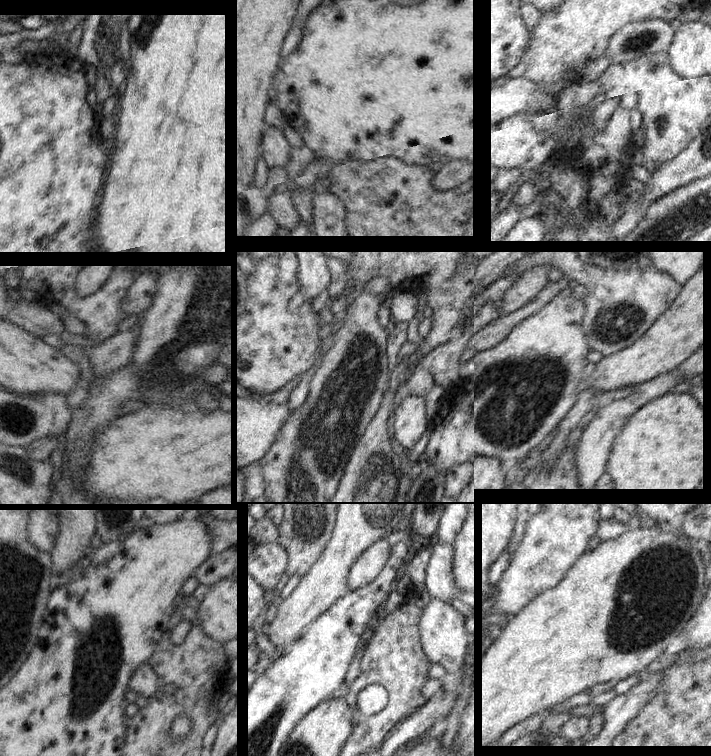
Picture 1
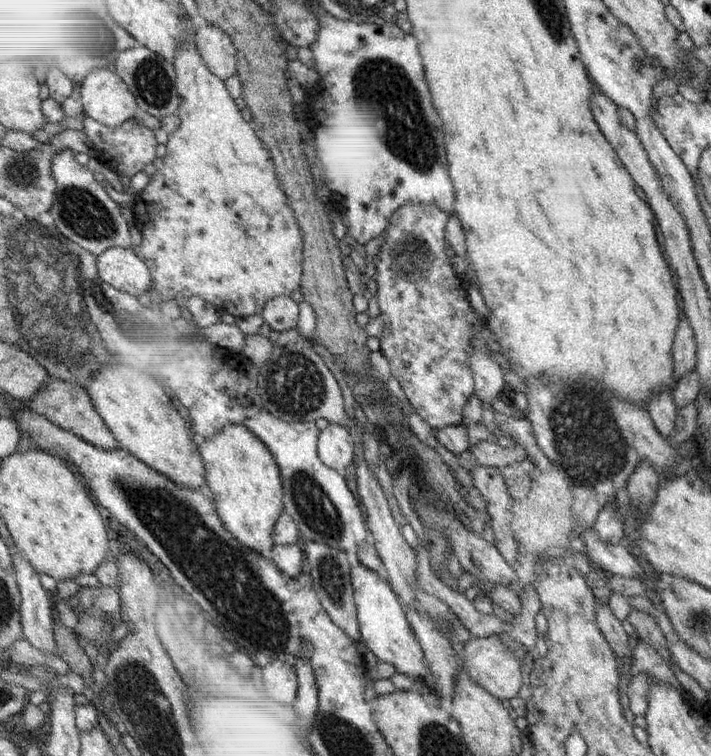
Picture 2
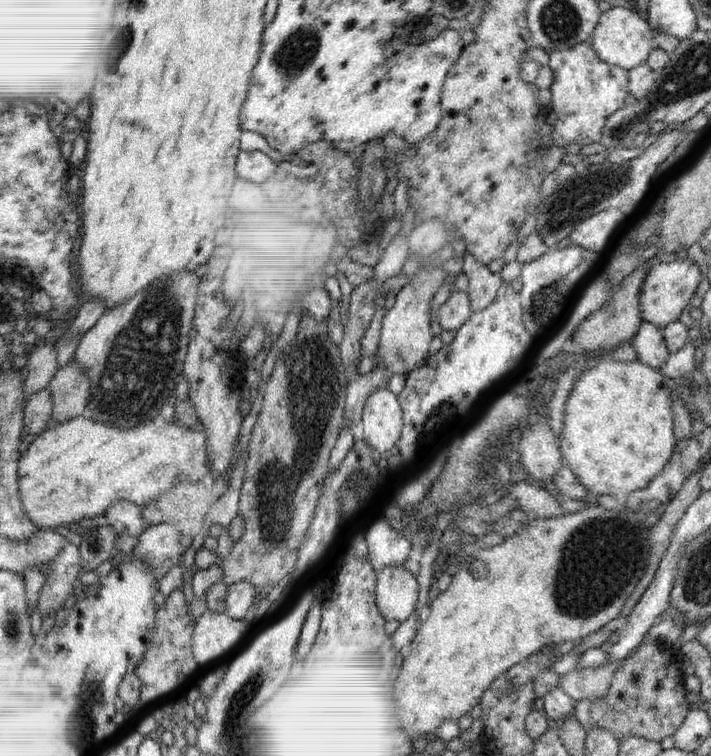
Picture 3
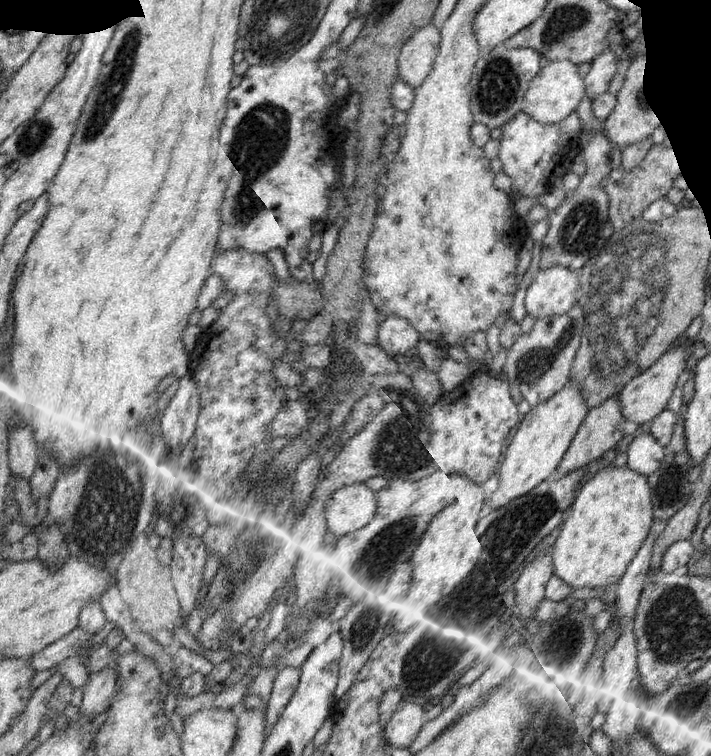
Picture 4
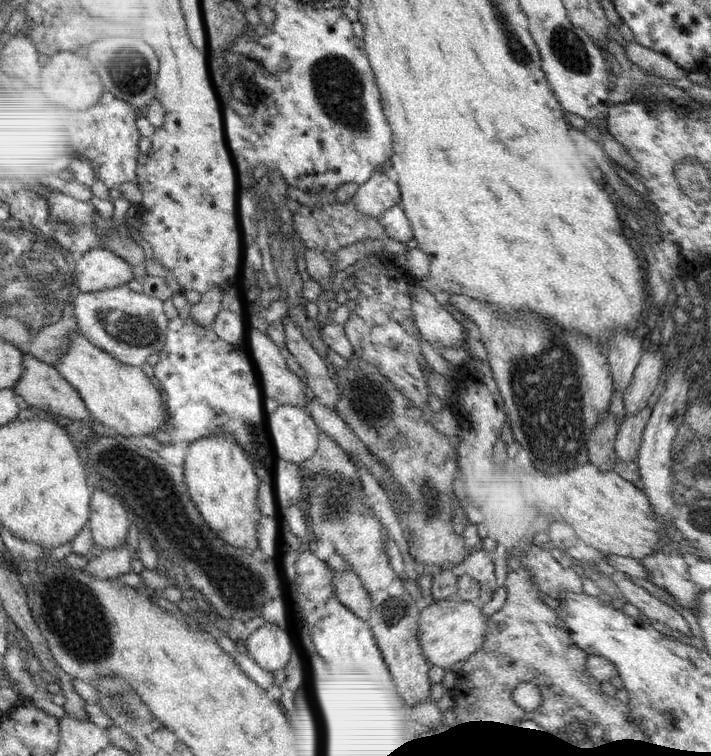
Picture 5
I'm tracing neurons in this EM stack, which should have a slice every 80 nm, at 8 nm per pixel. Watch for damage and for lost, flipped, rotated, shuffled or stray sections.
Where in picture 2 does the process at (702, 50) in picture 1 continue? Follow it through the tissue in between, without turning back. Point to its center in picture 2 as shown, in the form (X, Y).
(105, 99)

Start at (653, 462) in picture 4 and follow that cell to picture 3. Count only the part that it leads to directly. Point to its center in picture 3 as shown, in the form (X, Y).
(651, 350)

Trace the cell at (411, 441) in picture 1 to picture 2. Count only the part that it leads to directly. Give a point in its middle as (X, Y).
(335, 446)

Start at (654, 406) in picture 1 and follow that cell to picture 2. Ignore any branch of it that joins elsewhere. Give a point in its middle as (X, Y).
(43, 505)

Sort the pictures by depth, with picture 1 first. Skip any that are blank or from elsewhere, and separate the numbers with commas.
1, 3, 5, 4, 2

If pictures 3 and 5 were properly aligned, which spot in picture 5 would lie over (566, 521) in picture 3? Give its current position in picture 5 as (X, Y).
(96, 568)

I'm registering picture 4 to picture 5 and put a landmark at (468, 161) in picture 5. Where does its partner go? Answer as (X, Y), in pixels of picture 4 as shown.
(142, 234)

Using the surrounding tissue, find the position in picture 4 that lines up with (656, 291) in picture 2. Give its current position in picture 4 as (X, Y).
(21, 371)

